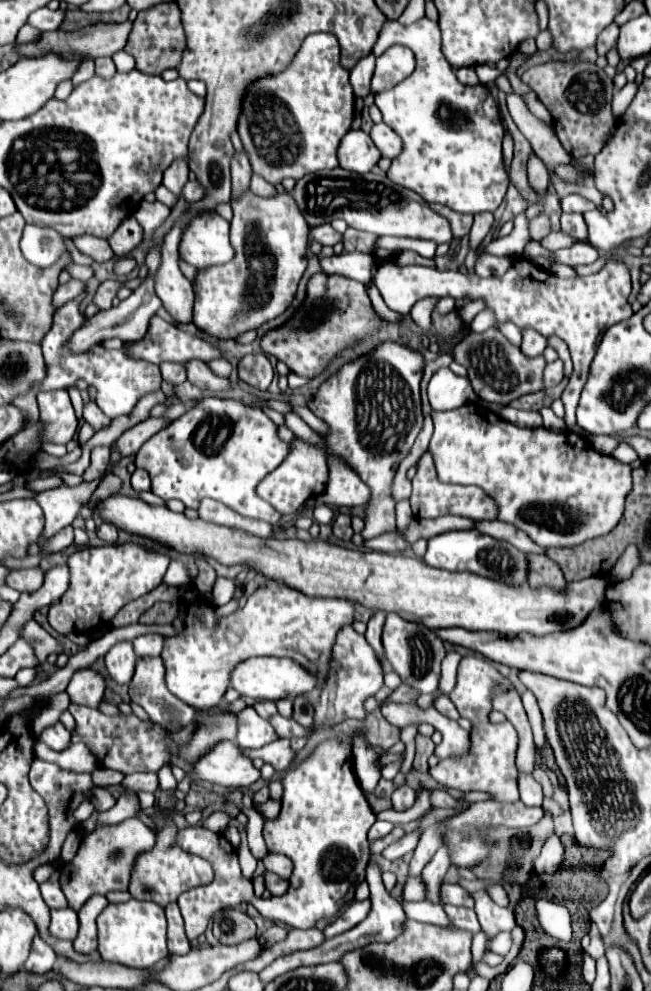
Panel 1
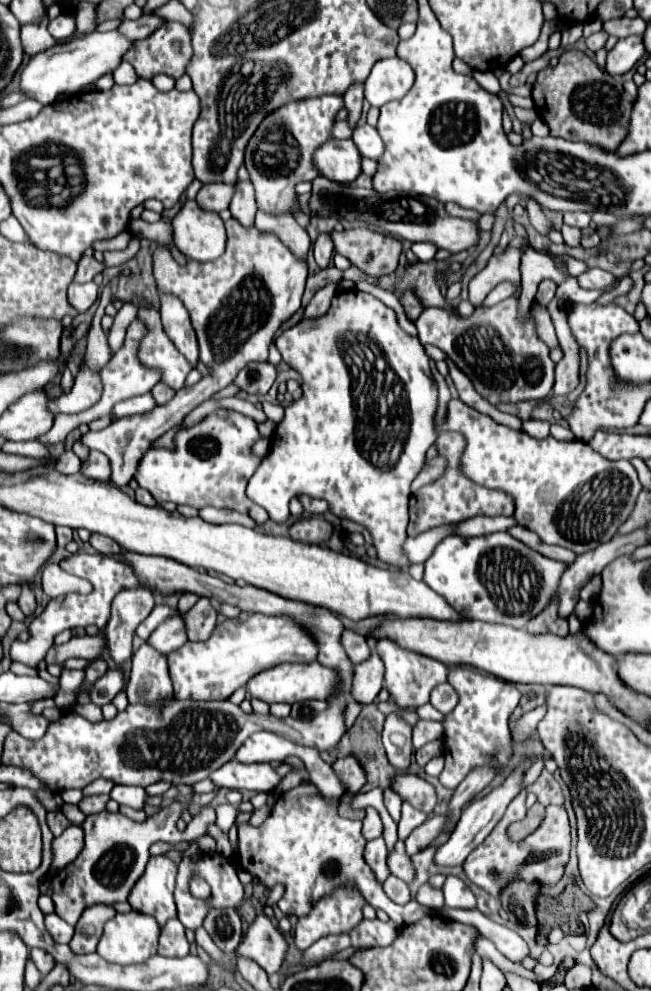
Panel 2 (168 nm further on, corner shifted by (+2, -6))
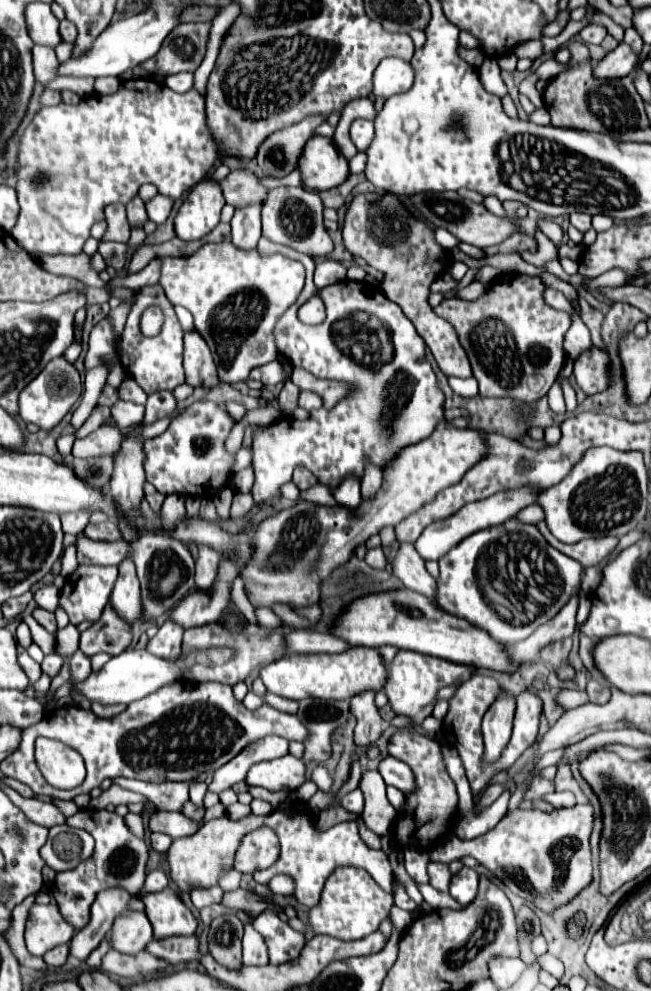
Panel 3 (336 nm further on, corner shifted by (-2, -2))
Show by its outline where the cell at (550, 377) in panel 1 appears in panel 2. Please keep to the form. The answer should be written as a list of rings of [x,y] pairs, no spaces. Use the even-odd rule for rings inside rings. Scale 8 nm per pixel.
[[[555,297],[555,305],[559,307],[547,307],[559,337],[559,345],[563,349],[563,359],[555,367],[555,395],[565,395],[573,391],[579,383],[579,347],[575,347],[575,339],[571,339],[571,331],[567,327],[567,321],[563,319],[563,301]]]

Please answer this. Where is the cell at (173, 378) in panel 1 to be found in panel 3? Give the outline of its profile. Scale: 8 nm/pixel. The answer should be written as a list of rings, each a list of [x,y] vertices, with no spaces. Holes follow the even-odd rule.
[[[159,391],[159,393],[155,393],[155,395],[151,395],[151,397],[147,399],[143,423],[149,425],[149,423],[153,423],[153,421],[157,421],[157,419],[169,417],[175,409],[177,409],[175,397],[173,397],[169,391]]]

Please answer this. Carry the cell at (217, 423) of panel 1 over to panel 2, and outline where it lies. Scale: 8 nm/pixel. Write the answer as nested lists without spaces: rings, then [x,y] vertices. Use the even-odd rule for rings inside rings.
[[[217,409],[197,425],[179,431],[173,437],[171,449],[149,449],[137,467],[135,479],[159,505],[165,501],[195,509],[211,505],[245,513],[261,525],[269,519],[267,511],[245,495],[247,481],[263,461],[263,457],[251,451],[259,439],[261,433],[251,417],[231,409]]]

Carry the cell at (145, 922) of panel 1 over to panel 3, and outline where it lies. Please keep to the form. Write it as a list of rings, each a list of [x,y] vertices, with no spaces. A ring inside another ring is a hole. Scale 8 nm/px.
[[[125,911],[121,917],[113,923],[113,949],[121,953],[135,955],[147,947],[147,943],[153,939],[153,927],[145,913],[139,911]]]

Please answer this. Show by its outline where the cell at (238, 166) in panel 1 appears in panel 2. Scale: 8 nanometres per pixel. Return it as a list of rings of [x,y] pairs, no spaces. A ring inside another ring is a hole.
[[[237,181],[235,183],[235,193],[233,193],[229,211],[231,211],[233,219],[243,223],[245,227],[253,225],[257,205],[255,205],[255,191],[253,191],[251,181]]]

